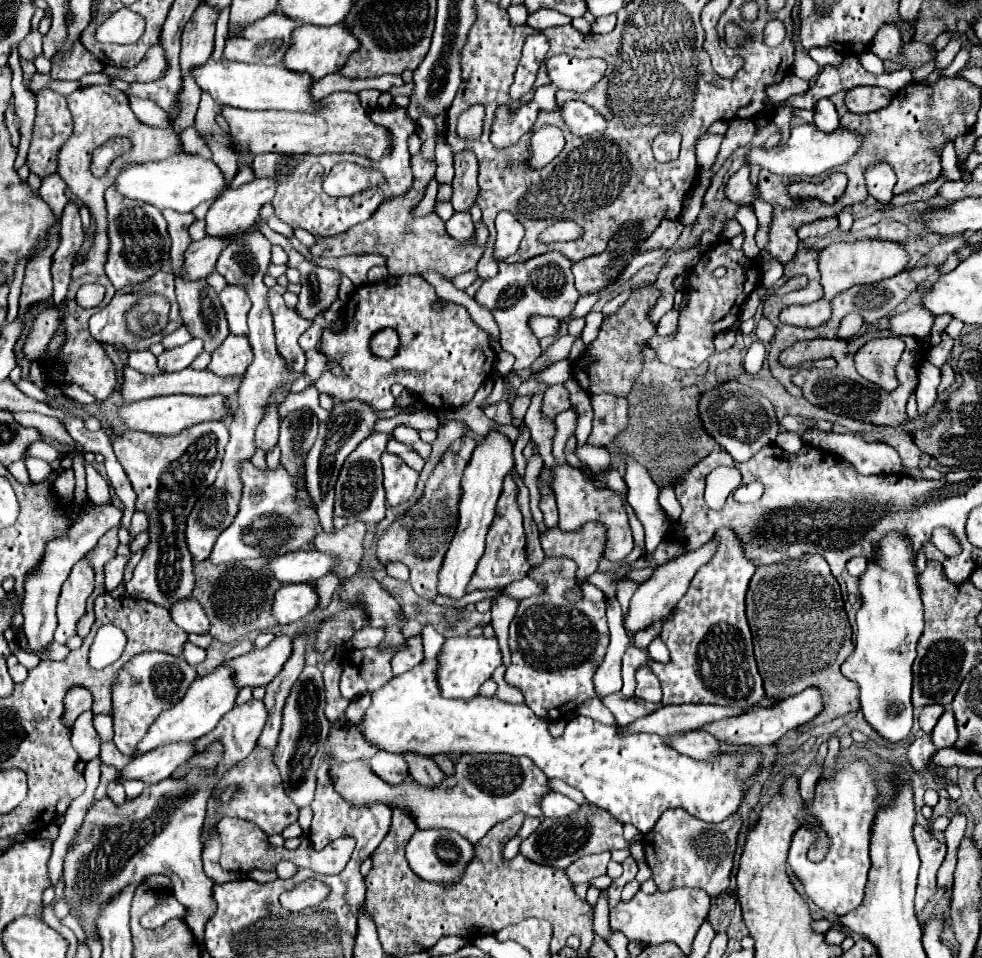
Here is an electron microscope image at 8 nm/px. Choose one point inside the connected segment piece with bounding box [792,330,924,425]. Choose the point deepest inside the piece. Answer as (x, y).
(840, 390)

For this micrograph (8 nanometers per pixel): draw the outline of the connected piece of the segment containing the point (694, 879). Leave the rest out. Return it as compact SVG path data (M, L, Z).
M668 809L658 819L652 833L646 833L642 839L644 855L652 869L652 879L658 891L676 887L700 887L710 897L724 893L730 885L730 871L740 827L740 813L730 815L722 823L704 823L688 815L684 809Z

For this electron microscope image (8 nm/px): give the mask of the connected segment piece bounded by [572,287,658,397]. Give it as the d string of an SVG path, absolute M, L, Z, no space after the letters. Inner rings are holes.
M644 287L632 291L628 301L620 305L620 309L608 317L604 317L598 337L586 347L584 355L580 355L572 363L572 377L574 381L592 397L600 393L614 393L614 395L628 395L634 381L640 377L644 369L644 355L642 349L646 347L648 339L656 335L656 327L648 319L648 311L654 307L658 291L654 287Z

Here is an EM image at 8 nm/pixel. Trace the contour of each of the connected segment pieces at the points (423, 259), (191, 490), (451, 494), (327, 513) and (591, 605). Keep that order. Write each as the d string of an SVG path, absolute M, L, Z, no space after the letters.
M420 153L416 157L412 157L410 163L412 163L412 173L414 173L414 185L410 187L408 193L382 203L368 221L364 221L360 225L354 225L350 231L341 233L338 237L326 237L317 241L314 247L310 249L310 253L314 257L382 254L388 260L387 269L389 275L393 277L422 275L425 271L436 271L442 277L446 277L448 281L452 281L458 273L476 269L476 263L482 255L482 249L476 243L472 247L466 247L468 241L462 241L462 243L454 241L446 233L444 221L436 213L430 213L430 215L424 215L424 217L418 217L418 219L410 217L410 209L424 197L424 189L436 173L436 163L424 161L420 157Z
M206 421L188 427L178 435L124 431L114 437L112 429L106 433L138 495L136 509L148 509L150 521L150 543L146 545L144 557L136 565L132 579L126 583L126 595L170 609L176 601L188 599L194 589L192 557L184 543L184 523L198 497L216 479L228 443L228 427L222 421Z
M466 435L454 441L448 451L442 455L440 463L434 467L430 479L426 481L424 497L414 505L404 517L396 519L394 525L378 539L378 561L386 565L390 561L400 561L410 569L412 589L426 601L434 601L438 597L438 571L448 551L448 545L456 531L458 521L458 499L460 499L460 477L464 467L468 465L476 443Z
M352 399L352 401L346 401L346 403L338 403L334 407L332 415L326 421L320 423L316 443L308 451L304 463L306 463L306 489L308 489L308 493L310 493L310 497L316 505L320 525L322 525L324 531L334 529L332 507L334 507L334 483L336 483L338 471L340 471L344 459L358 447L358 443L362 443L370 435L376 419L378 417L374 415L374 409L370 405L366 405L358 399Z
M544 557L544 563L532 567L528 577L536 581L546 579L546 591L540 597L524 599L518 605L518 613L510 623L510 651L512 665L506 669L506 683L520 687L526 705L546 721L554 721L562 715L562 707L576 709L588 699L596 697L592 677L604 661L608 649L608 625L606 625L606 597L592 583L584 583L584 597L580 603L564 599L568 589L576 585L576 564L565 557Z

